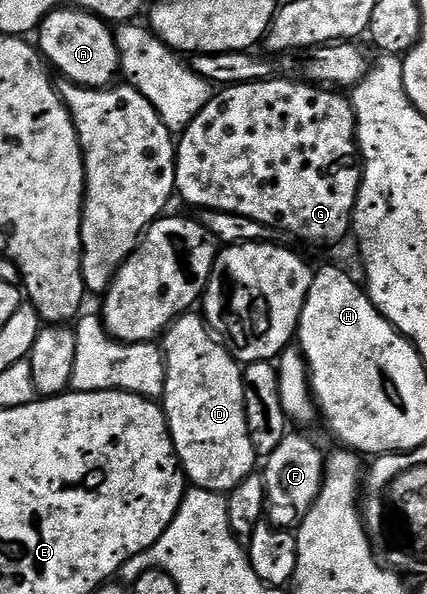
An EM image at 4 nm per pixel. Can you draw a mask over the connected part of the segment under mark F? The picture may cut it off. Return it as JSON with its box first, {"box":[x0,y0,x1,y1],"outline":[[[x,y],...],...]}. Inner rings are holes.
{"box":[261,432,325,528],"outline":[[[288,432],[277,450],[270,453],[264,460],[264,469],[261,469],[264,489],[264,504],[270,510],[268,520],[276,528],[292,528],[309,510],[316,501],[320,487],[323,485],[323,471],[325,467],[325,455],[307,437]],[[279,509],[281,511],[273,511]]]}

